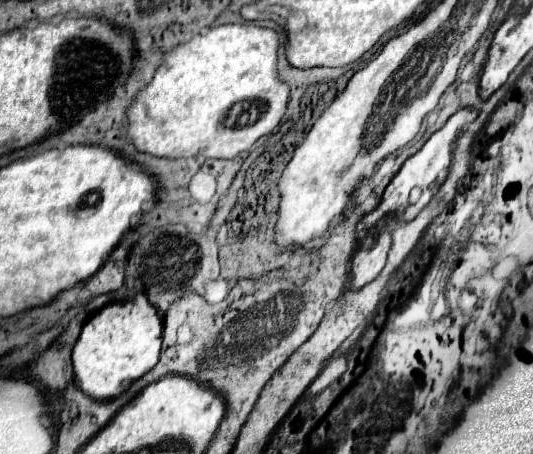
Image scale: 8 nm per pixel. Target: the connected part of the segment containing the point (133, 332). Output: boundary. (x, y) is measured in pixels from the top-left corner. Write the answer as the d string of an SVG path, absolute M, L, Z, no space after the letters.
M135 296L129 302L107 304L85 322L73 346L75 382L87 396L95 400L111 400L159 362L161 340L163 320L159 312L147 304L147 296Z

